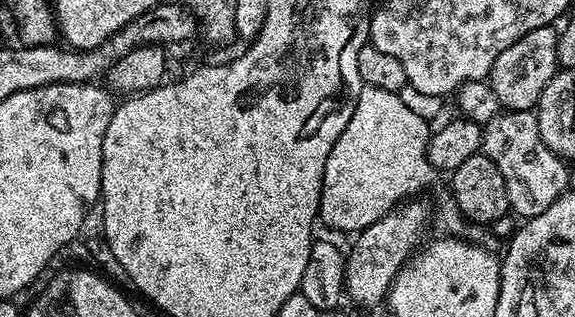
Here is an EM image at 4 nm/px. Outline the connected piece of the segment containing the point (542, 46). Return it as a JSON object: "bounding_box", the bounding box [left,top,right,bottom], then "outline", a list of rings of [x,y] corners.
{"bounding_box":[488,25,559,111],"outline":[[[553,25],[535,27],[535,31],[527,31],[523,39],[511,43],[499,59],[489,68],[488,85],[494,89],[495,95],[505,111],[536,110],[539,99],[543,95],[543,87],[551,83],[551,79],[559,71],[557,63],[557,34]]]}

